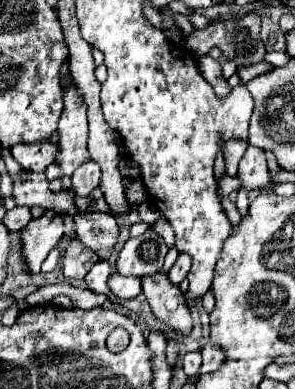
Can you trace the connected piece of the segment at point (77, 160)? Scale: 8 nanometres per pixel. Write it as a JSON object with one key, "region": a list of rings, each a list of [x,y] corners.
{"region":[[[68,86],[64,92],[64,112],[58,124],[58,154],[56,164],[60,166],[60,182],[62,190],[72,190],[72,174],[74,170],[88,162],[86,138],[88,138],[88,124],[86,124],[86,106],[80,100],[76,86]]]}

